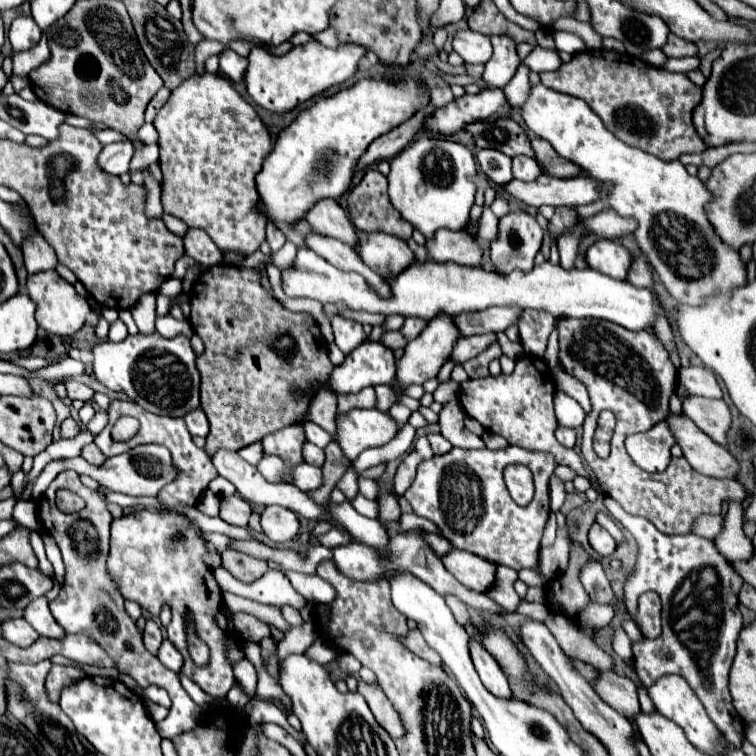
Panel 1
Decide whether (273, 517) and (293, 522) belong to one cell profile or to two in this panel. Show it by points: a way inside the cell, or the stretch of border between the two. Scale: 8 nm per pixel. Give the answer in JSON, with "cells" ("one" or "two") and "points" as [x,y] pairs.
{"cells":"one","points":[[286,527]]}

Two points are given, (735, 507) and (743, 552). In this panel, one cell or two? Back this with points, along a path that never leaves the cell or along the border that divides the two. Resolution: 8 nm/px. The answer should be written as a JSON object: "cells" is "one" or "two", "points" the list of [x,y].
{"cells":"one","points":[[741,541]]}

